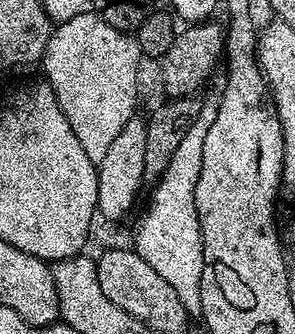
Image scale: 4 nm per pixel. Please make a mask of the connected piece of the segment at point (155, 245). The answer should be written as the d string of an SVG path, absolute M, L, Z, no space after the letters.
M202 101L199 116L191 124L187 136L179 140L179 148L175 148L175 156L171 156L171 162L167 164L161 177L156 179L153 195L149 198L149 207L145 210L145 215L141 218L141 223L137 226L137 243L135 249L167 284L171 284L171 289L175 296L187 308L190 316L200 315L201 312L201 281L203 280L203 240L201 239L201 229L199 228L199 216L195 206L195 184L199 184L199 171L203 169L203 144L207 141L207 132L211 124L215 124L215 116L219 112L219 101Z

